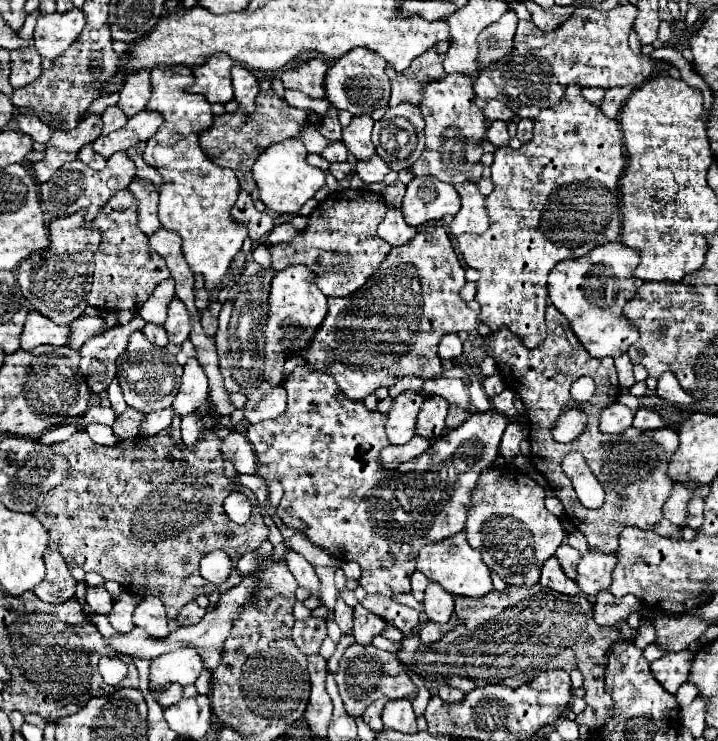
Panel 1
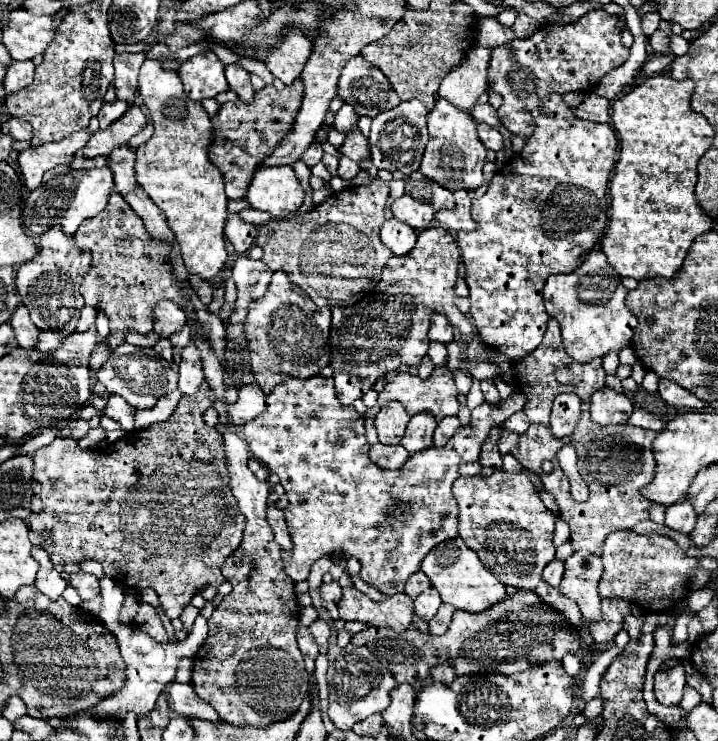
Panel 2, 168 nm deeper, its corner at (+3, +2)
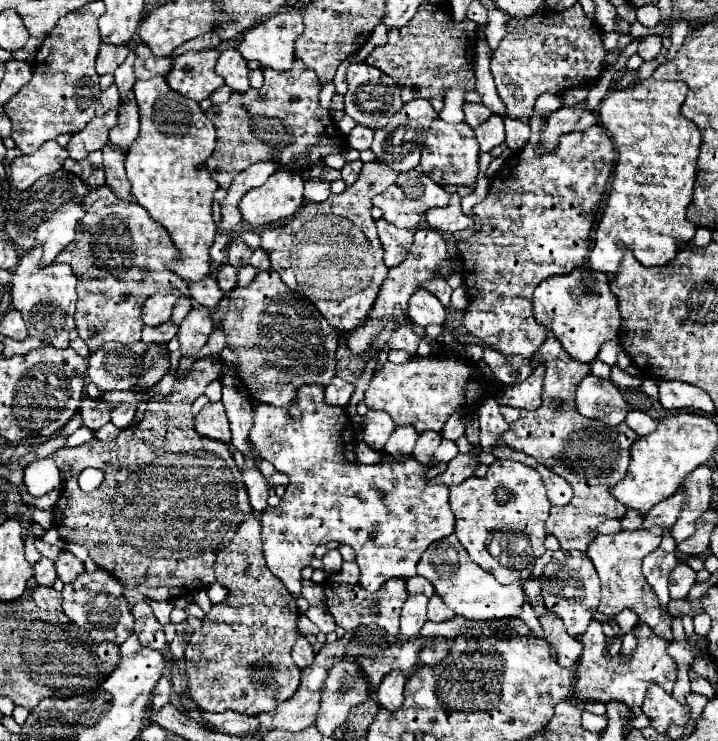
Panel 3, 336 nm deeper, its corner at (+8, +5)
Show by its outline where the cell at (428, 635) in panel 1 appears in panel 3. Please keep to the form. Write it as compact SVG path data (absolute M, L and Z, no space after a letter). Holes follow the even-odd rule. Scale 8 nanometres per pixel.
M432 597L428 603L428 619L434 623L444 623L448 619L452 619L454 613L448 611L448 607L444 607L444 603L440 603L440 597Z

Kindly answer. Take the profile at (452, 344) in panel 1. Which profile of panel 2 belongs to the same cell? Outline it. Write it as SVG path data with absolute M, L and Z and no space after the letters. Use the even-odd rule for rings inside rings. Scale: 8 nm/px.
M433 314L433 322L431 322L431 330L429 330L429 340L443 342L443 344L453 340L453 326L449 324L449 320L443 318L443 314Z

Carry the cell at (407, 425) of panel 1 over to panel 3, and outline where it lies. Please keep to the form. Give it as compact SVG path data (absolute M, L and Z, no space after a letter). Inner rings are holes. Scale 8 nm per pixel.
M368 411L366 425L362 425L362 427L366 429L364 443L368 443L372 449L382 449L390 437L390 433L396 429L396 423L386 411Z

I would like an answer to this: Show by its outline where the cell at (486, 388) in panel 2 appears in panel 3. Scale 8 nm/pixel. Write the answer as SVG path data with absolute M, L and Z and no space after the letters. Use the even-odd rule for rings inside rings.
M494 395L484 397L478 407L480 415L480 445L482 449L492 449L502 439L502 435L510 429L510 425L504 421L500 413L500 405L496 403Z

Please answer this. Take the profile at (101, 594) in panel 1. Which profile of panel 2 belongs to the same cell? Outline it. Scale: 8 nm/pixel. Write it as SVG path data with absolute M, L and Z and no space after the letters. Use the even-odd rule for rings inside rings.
M85 572L71 574L69 584L79 592L81 600L93 600L99 594L99 580L93 574L85 574Z

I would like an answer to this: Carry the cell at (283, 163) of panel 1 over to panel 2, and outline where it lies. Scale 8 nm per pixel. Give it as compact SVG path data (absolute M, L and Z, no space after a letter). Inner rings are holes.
M259 166L245 198L255 210L269 212L273 218L287 218L301 208L305 192L291 166Z

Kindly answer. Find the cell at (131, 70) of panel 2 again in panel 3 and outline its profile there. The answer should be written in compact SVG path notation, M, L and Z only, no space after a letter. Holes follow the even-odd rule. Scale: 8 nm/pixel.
M102 43L100 55L98 55L98 61L96 61L98 75L114 73L118 69L118 65L124 63L128 51L130 51L128 45L106 45L106 43Z

